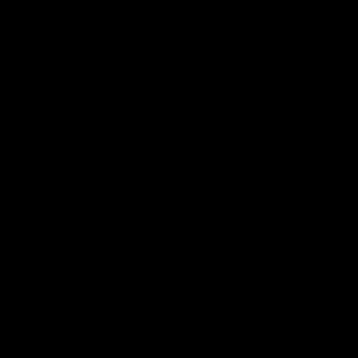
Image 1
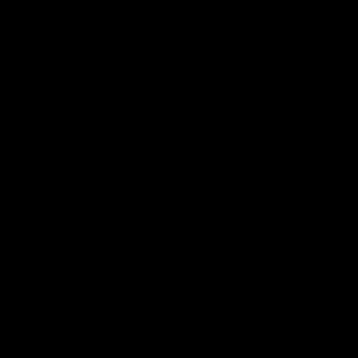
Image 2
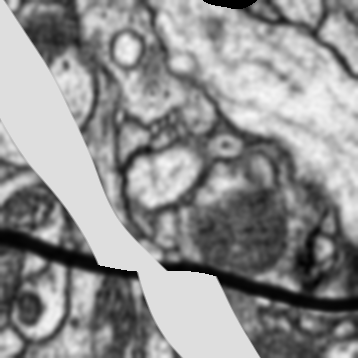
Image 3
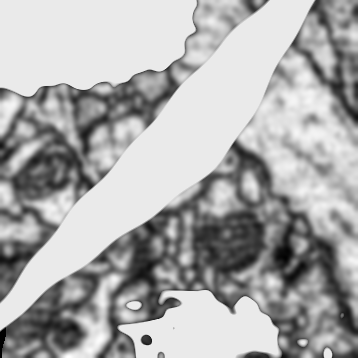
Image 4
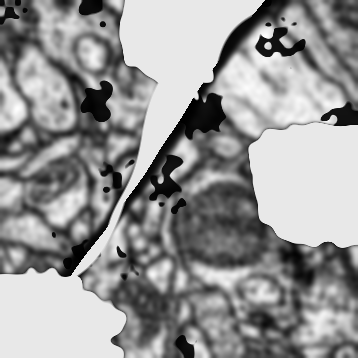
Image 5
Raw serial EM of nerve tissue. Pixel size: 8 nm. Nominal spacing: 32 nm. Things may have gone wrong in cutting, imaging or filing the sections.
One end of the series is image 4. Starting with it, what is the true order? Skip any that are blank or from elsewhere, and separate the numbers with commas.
4, 3, 5

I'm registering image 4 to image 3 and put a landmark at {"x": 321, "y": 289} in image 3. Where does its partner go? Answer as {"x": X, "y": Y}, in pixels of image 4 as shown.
{"x": 303, "y": 276}

